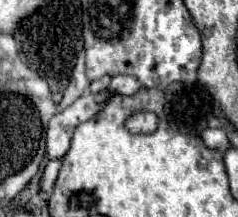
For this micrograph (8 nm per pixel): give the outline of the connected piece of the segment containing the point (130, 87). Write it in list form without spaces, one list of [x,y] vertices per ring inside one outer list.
[[[113,76],[111,84],[109,84],[109,90],[113,94],[119,92],[119,94],[125,94],[125,96],[137,94],[141,88],[143,88],[143,84],[137,78],[131,78],[131,76]]]

